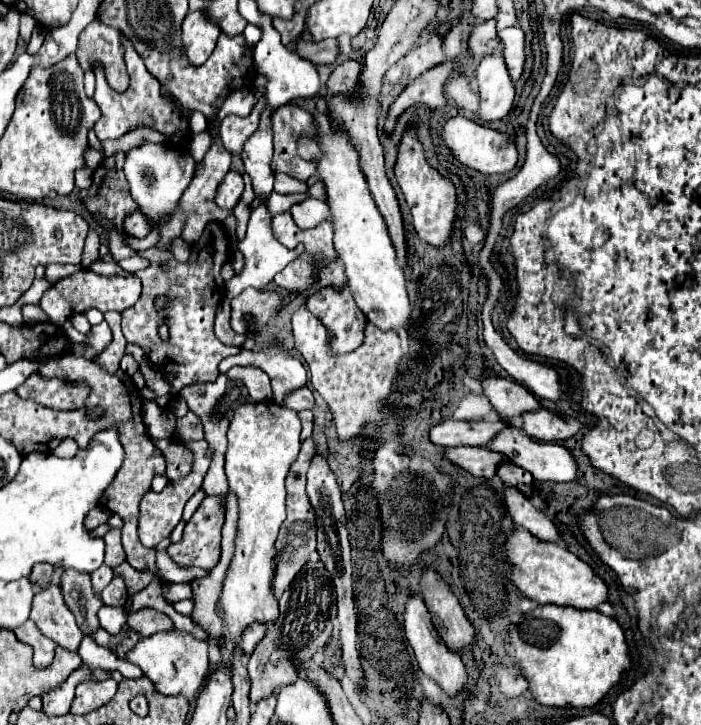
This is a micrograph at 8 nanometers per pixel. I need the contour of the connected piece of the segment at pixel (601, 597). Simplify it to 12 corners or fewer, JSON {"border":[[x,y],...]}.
{"border":[[523,527],[509,579],[541,605],[597,609],[607,583],[567,547]]}

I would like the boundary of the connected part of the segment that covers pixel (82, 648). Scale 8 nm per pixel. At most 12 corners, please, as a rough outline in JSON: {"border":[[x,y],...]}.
{"border":[[85,637],[77,651],[87,667],[141,677],[133,663],[121,661],[111,649]]}

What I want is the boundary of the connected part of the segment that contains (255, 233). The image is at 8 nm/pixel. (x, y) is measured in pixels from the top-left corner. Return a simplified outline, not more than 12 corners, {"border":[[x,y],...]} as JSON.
{"border":[[265,205],[251,211],[239,251],[245,267],[225,283],[233,299],[263,289],[295,259],[271,233]]}

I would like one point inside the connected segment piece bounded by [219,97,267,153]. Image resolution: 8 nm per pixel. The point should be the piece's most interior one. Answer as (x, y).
(234, 130)

